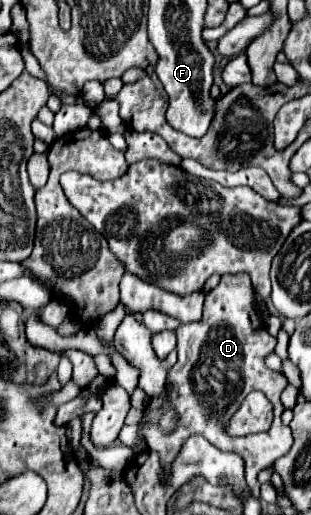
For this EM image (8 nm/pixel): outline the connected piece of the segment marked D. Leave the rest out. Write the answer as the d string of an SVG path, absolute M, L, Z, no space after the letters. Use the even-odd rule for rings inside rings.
M246 272L222 276L220 284L206 294L202 320L194 324L182 324L176 330L176 336L178 362L168 372L168 396L170 404L174 404L180 414L180 422L170 434L162 434L158 428L146 428L144 432L148 448L160 454L162 482L166 482L164 478L170 474L170 464L174 462L174 456L178 456L186 438L200 434L222 452L234 452L242 456L246 464L248 490L252 496L260 498L256 476L260 470L272 466L278 456L284 456L290 450L292 432L290 426L284 426L280 422L280 416L284 412L280 394L288 386L288 380L282 372L264 366L264 356L274 350L276 338L266 332L266 326L256 312L256 296L250 284L250 276ZM254 390L264 392L274 406L272 428L264 434L228 436L226 424L230 416L234 416L238 404L242 404L242 400Z

